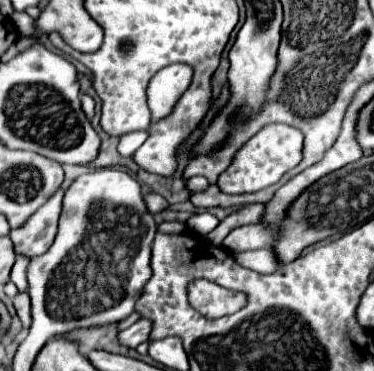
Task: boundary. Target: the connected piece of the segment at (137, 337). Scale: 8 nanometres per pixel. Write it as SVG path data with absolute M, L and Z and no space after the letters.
M142 318L136 324L132 324L130 328L120 332L120 342L124 346L128 346L128 348L136 348L138 344L142 344L142 342L146 342L150 338L150 330L152 330L152 322Z

